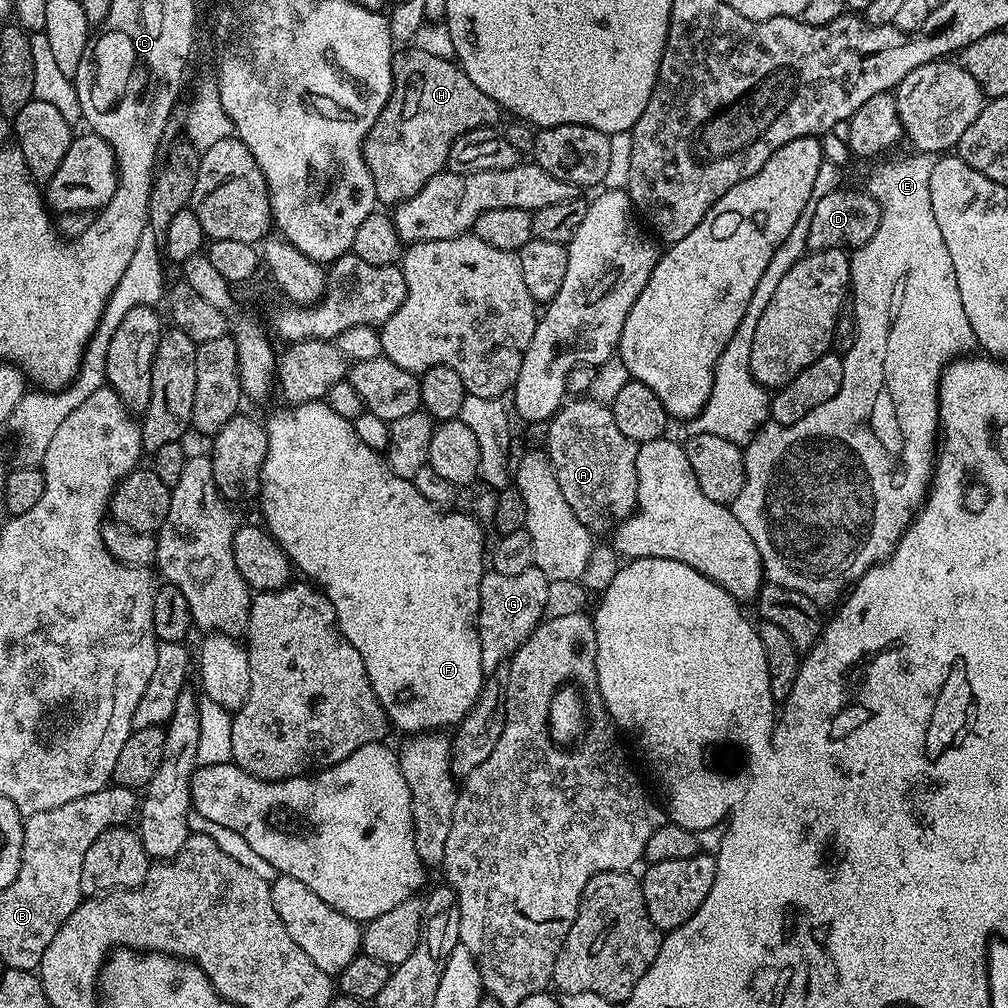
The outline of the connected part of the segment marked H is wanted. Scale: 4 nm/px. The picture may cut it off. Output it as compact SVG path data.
M414 46L405 47L393 55L392 83L392 95L380 111L380 119L372 129L370 138L364 141L364 161L373 179L376 199L381 205L389 206L409 200L430 178L445 171L450 146L461 134L495 125L495 120L502 116L500 105L490 98L490 94L482 94L482 90L478 90L478 86L466 78L459 64L434 58L434 54L426 54L426 50L418 50Z

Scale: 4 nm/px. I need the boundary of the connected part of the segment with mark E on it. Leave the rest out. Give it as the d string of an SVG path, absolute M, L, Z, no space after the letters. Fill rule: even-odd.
M932 154L911 155L906 157L905 160L896 160L893 164L878 165L873 170L872 177L869 178L868 185L866 185L868 195L880 205L880 225L878 226L878 230L874 230L872 237L862 247L855 249L850 256L850 303L854 310L854 318L856 319L856 337L854 338L854 346L850 346L850 350L843 353L842 390L838 390L838 394L834 394L834 398L830 398L830 402L822 402L822 406L817 406L815 410L810 410L810 414L806 414L806 418L802 418L802 422L794 422L793 424L774 424L769 422L764 427L758 429L756 437L743 449L745 482L741 493L738 494L736 500L730 505L733 514L738 518L738 522L742 522L742 526L746 526L746 534L750 534L754 546L758 546L758 554L762 558L762 566L764 567L764 575L767 583L777 584L778 586L790 586L790 590L798 590L798 594L806 594L806 598L810 598L815 604L821 606L827 606L827 604L832 603L832 605L835 605L849 591L850 586L855 584L862 574L866 574L868 568L873 568L881 560L885 560L887 556L890 556L892 551L898 546L898 542L904 536L904 531L908 529L908 525L911 524L912 519L920 511L924 501L927 500L928 490L932 482L932 473L938 455L940 376L953 360L959 360L969 355L977 347L974 330L970 330L970 318L966 318L966 310L962 310L962 294L958 294L958 278L954 278L954 262L950 262L950 253L946 251L946 241L942 239L942 230L938 230L938 222L934 218L934 206L930 206L930 170L934 170L934 162L937 157Z

